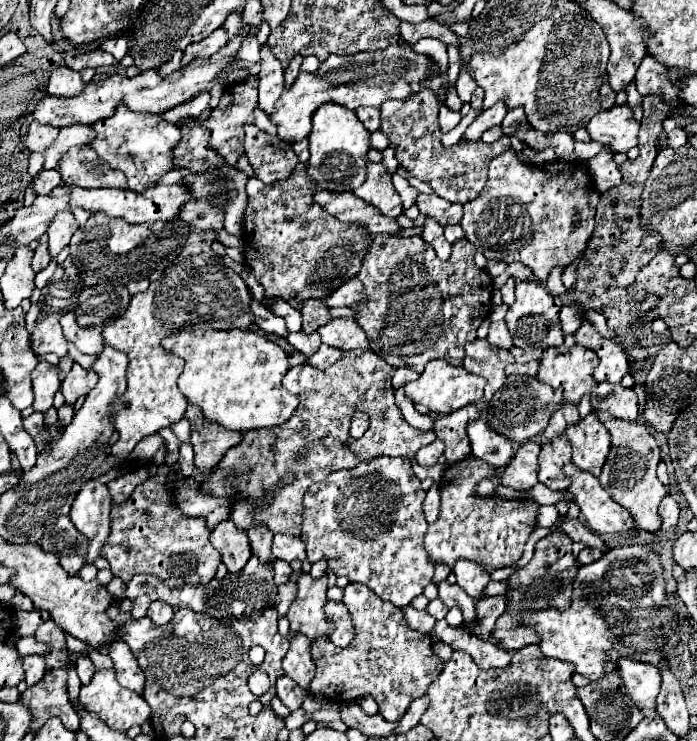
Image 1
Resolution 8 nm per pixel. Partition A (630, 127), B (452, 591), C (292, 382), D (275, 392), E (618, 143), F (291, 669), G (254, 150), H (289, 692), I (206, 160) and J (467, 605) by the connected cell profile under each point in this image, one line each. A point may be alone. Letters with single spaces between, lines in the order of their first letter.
A E
B J
C
D
F
G
H
I

